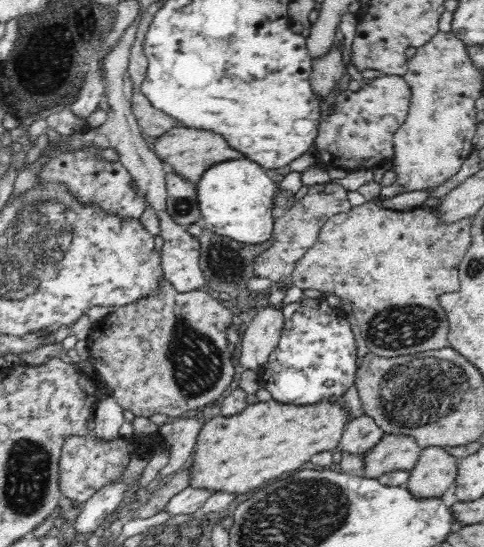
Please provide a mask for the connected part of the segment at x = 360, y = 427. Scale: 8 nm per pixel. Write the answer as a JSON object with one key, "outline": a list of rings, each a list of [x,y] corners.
{"outline":[[[365,414],[351,419],[345,425],[343,433],[342,440],[337,446],[338,450],[360,457],[367,454],[386,435],[375,419]]]}

